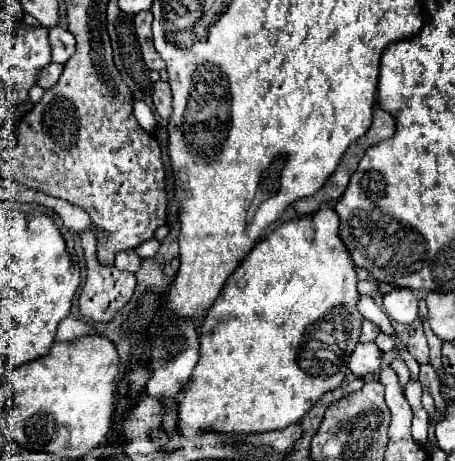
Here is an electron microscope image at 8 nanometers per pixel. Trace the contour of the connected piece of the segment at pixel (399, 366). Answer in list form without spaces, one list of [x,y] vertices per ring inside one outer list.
[[[394,359],[392,362],[392,367],[398,374],[400,386],[402,389],[406,388],[409,381],[409,369],[402,359]]]

